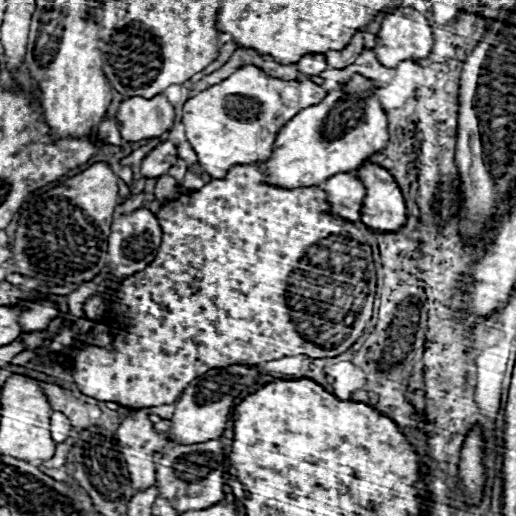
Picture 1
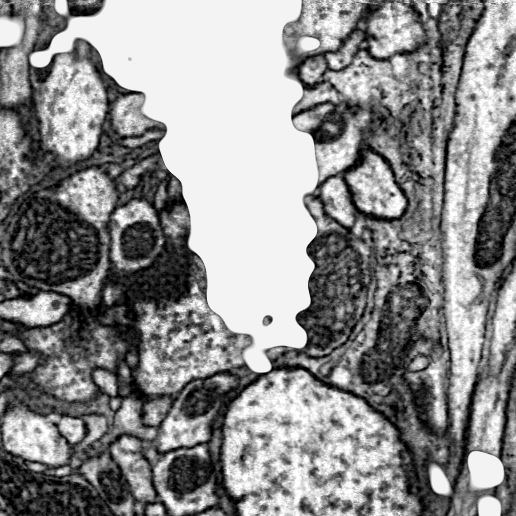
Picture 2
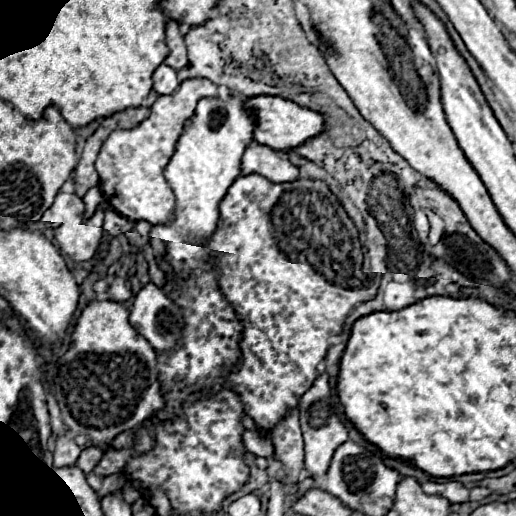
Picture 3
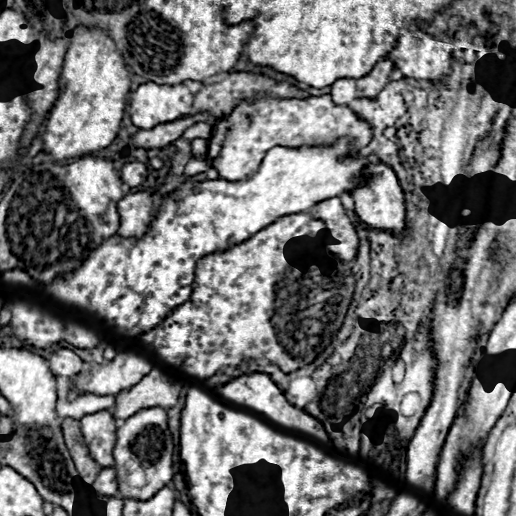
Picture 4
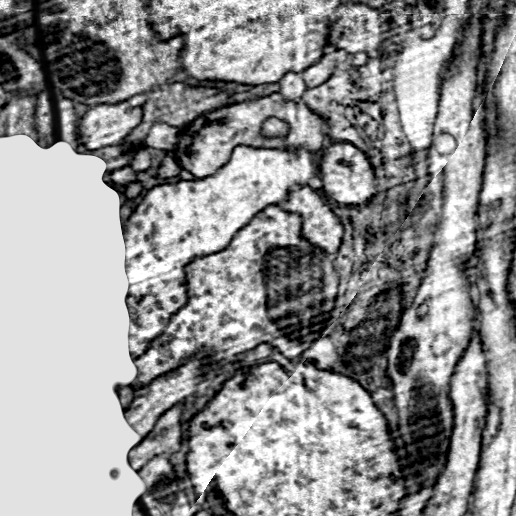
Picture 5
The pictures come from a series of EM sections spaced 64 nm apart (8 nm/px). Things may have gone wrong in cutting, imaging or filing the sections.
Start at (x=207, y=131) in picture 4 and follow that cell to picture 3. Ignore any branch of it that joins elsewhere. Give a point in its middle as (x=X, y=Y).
(x=98, y=218)

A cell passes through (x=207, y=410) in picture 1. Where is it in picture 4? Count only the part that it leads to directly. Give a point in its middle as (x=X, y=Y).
(x=164, y=388)

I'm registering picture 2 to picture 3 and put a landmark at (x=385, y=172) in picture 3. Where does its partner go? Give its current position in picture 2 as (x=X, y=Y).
(x=417, y=285)

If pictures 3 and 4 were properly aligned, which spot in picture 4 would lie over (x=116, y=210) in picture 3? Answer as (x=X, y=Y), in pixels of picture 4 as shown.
(x=207, y=144)

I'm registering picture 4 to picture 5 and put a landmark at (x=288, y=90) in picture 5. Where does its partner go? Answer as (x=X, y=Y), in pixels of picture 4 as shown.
(x=337, y=96)

